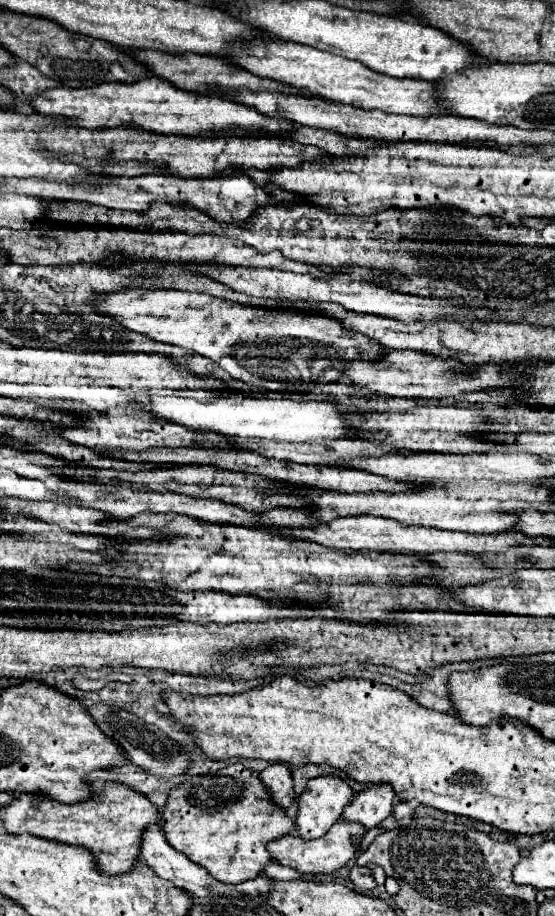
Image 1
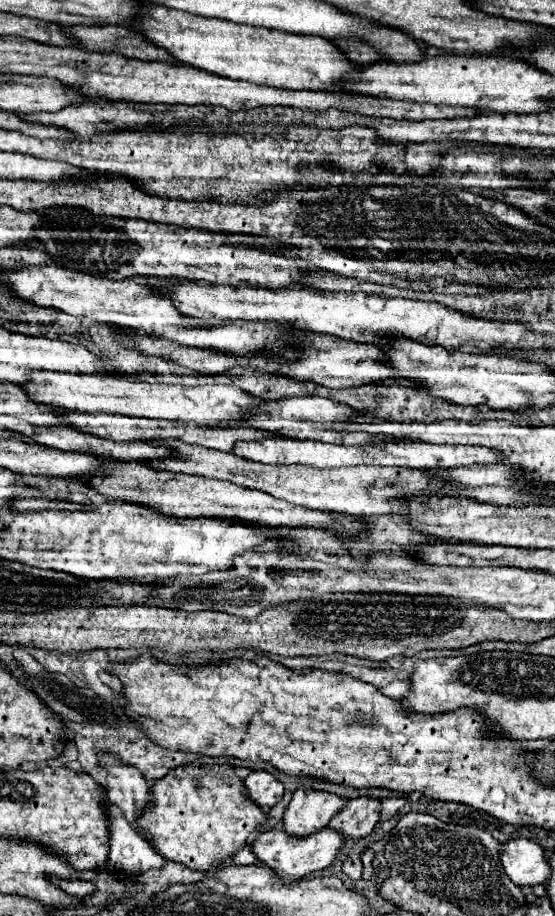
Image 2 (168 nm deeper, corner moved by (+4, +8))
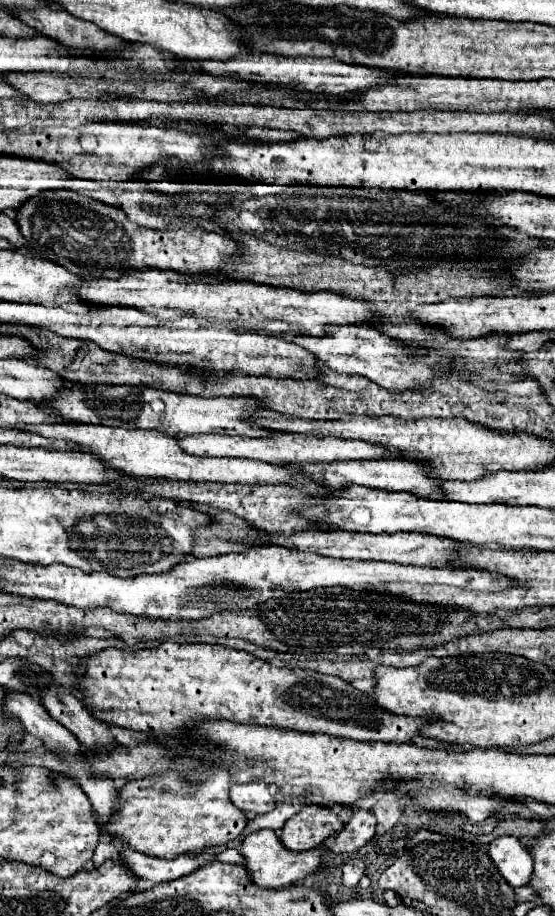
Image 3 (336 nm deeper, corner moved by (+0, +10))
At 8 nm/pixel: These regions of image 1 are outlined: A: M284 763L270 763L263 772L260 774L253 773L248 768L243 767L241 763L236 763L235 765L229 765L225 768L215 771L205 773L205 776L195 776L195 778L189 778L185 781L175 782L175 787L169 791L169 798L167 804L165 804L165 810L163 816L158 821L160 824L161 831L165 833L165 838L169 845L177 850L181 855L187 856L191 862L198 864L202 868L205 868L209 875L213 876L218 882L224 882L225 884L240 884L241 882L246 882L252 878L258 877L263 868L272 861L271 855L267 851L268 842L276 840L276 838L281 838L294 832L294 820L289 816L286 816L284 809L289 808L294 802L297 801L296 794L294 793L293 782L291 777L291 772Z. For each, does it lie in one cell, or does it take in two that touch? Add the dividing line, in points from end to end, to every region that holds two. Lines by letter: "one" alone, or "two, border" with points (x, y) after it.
A: two, border (258, 774), (268, 796), (284, 808)

